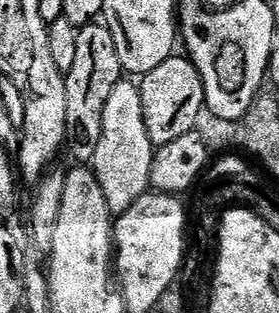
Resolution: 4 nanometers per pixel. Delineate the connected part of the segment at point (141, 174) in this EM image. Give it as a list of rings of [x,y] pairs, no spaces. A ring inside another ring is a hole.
[[[121,80],[112,90],[103,110],[103,132],[92,161],[94,179],[102,189],[111,215],[121,216],[150,190],[155,144],[144,120],[142,92],[137,85]]]

